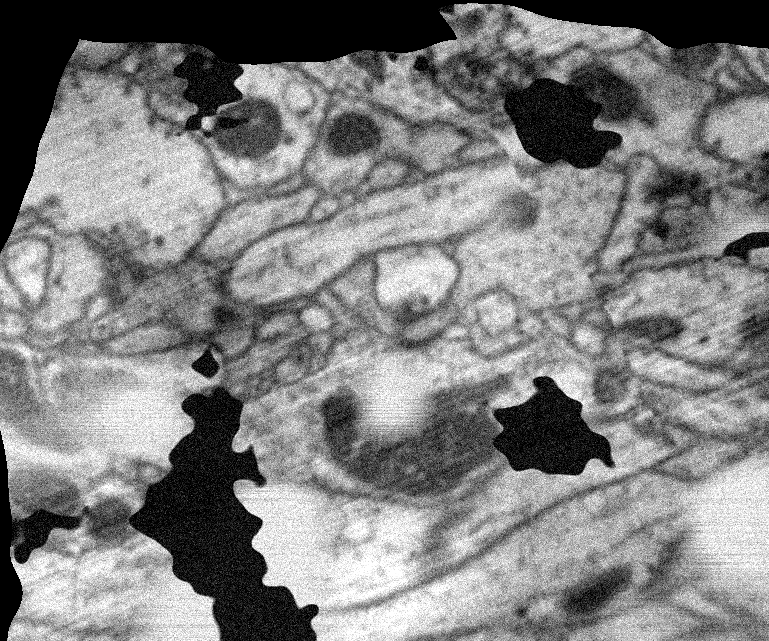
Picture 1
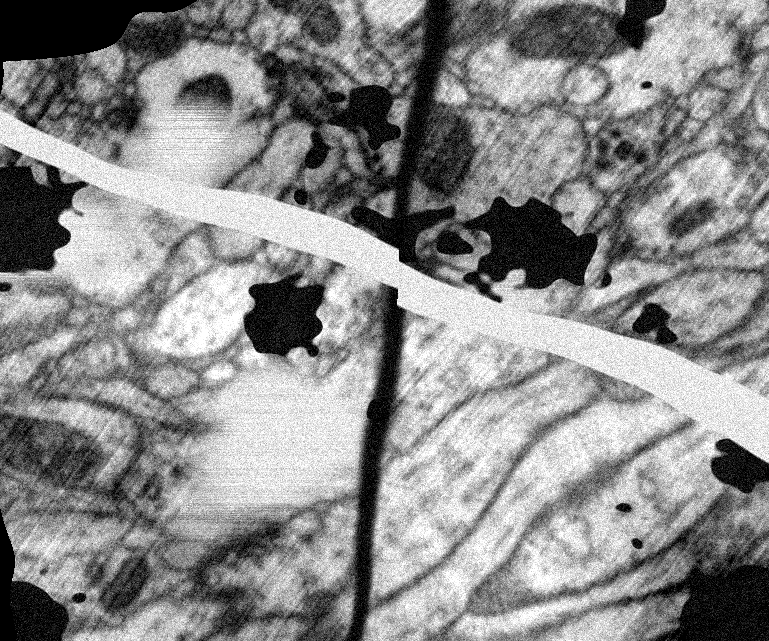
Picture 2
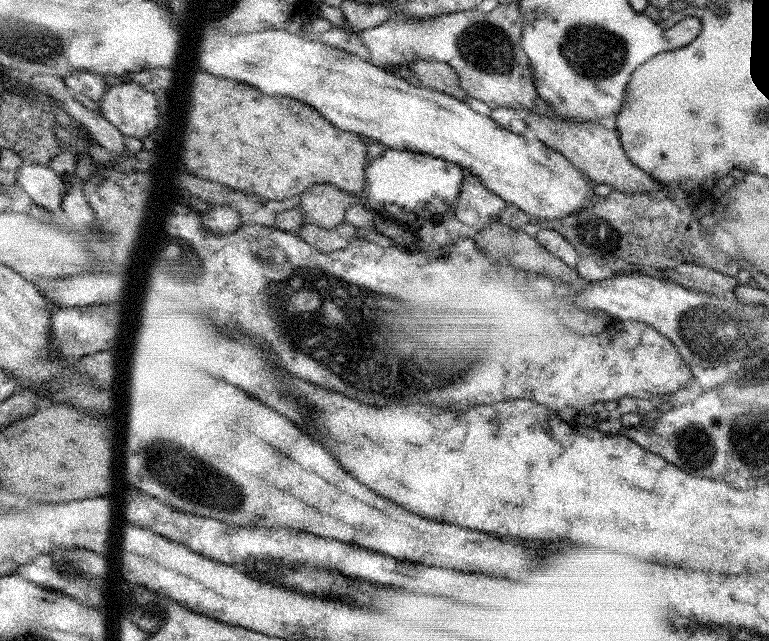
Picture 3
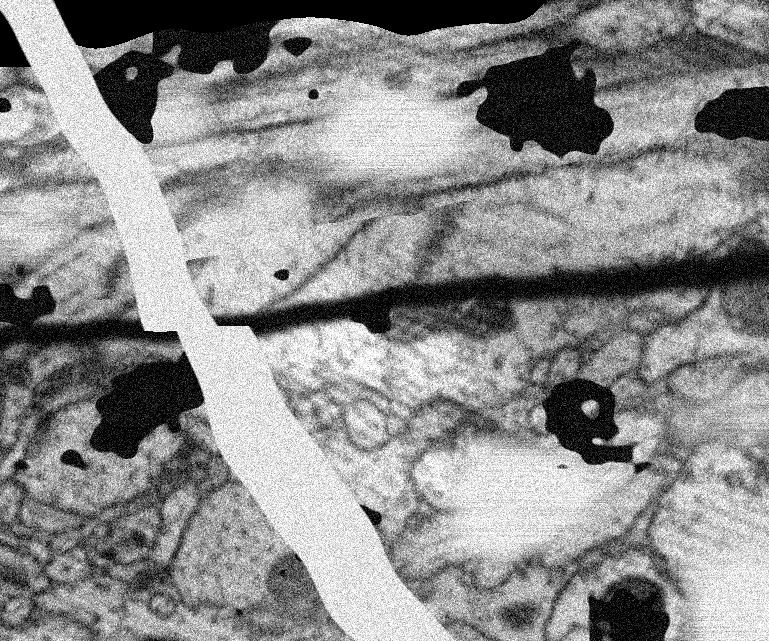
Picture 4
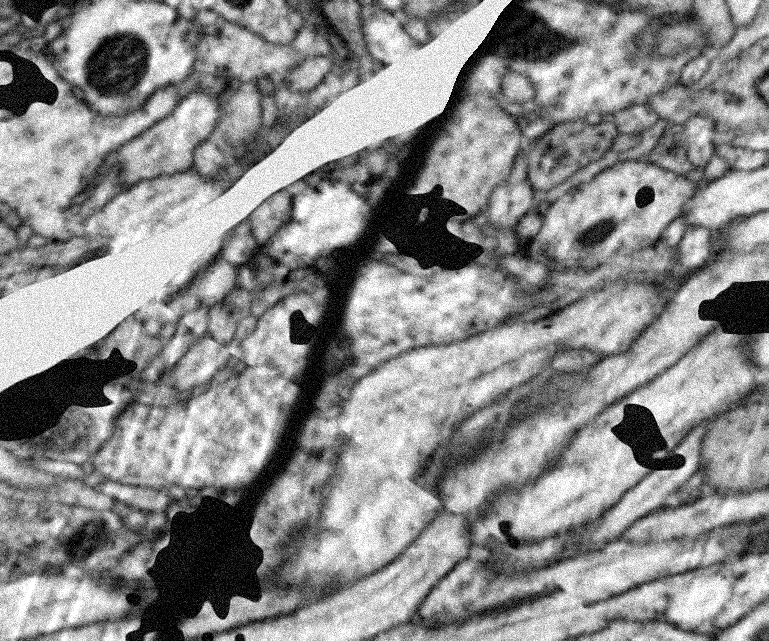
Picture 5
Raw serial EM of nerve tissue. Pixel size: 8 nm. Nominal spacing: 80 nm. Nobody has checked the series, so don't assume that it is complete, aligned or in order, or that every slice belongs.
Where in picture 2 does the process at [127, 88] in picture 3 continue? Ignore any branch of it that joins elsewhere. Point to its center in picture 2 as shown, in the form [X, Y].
[706, 102]

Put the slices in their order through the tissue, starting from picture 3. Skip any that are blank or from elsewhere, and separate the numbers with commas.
3, 1, 4, 5, 2

